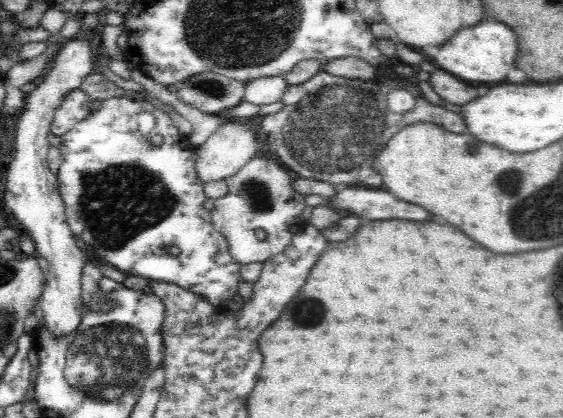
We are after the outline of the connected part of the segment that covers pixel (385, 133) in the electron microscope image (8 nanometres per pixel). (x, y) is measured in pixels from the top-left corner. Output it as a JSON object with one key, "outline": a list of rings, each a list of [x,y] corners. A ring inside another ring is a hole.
{"outline":[[[321,71],[309,81],[288,85],[281,99],[283,107],[261,119],[260,127],[267,134],[269,151],[281,165],[287,165],[292,177],[314,179],[335,187],[379,187],[383,179],[375,175],[375,155],[387,147],[387,142],[408,125],[435,123],[449,132],[463,134],[465,120],[456,112],[433,105],[419,95],[419,89],[405,83],[375,83],[359,79],[337,78]],[[395,87],[417,91],[415,107],[407,113],[393,113],[387,107],[386,97]],[[351,147],[361,147],[361,155],[353,155]]]}

